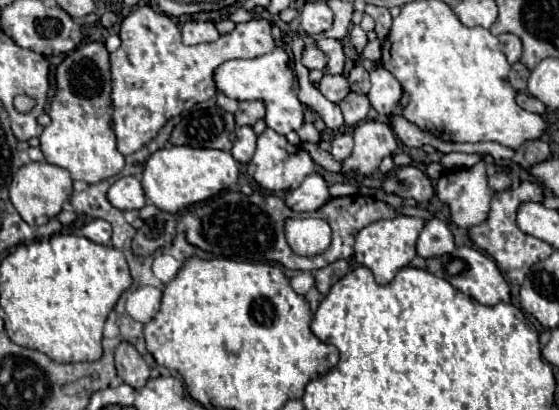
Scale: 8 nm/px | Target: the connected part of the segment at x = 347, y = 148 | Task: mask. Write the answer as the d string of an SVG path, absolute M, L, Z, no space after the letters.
M342 133L342 135L336 135L334 137L334 141L332 141L332 157L336 159L336 161L344 161L350 153L352 153L352 147L354 147L354 143L352 143L352 135L350 133Z

